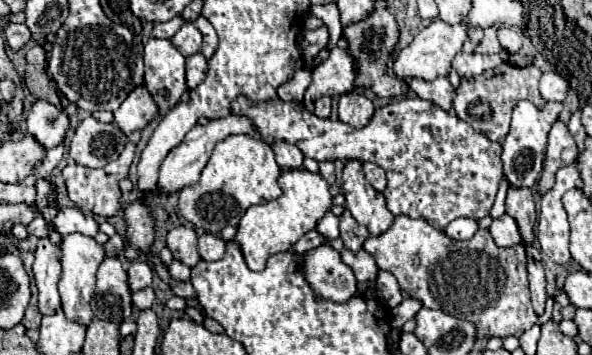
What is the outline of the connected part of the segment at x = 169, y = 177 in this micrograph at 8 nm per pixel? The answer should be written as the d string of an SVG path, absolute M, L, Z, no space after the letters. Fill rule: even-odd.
M229 115L229 117L223 117L223 119L215 119L215 121L209 121L207 125L195 125L193 129L187 131L185 139L167 153L167 157L163 159L161 167L159 167L159 179L157 179L157 191L153 195L171 195L171 193L177 193L181 191L183 187L189 187L189 185L195 185L199 181L199 175L203 171L203 167L207 165L209 157L211 157L211 151L213 147L223 141L225 137L229 135L239 135L239 133L249 133L253 135L255 139L259 139L257 131L253 129L253 123L247 119L247 117L237 117L237 115Z

